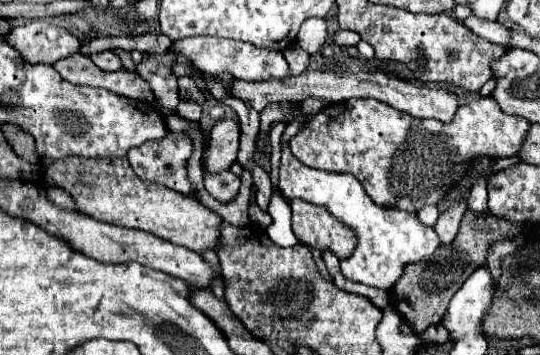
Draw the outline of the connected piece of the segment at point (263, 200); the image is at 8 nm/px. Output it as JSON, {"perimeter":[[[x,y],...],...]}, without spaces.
{"perimeter":[[[251,161],[247,165],[251,171],[253,171],[253,181],[257,185],[257,205],[263,213],[267,213],[269,209],[269,201],[271,201],[271,195],[273,195],[273,189],[271,189],[271,179],[269,175],[263,171],[263,167],[259,167],[255,161]]]}

